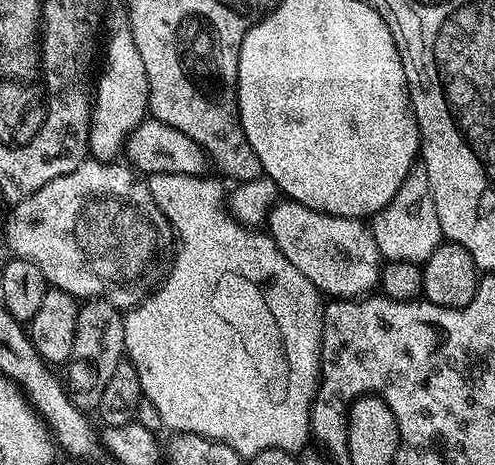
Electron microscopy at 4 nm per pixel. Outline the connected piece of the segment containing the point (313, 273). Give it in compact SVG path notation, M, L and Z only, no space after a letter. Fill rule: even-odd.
M284 199L268 215L266 229L283 256L310 278L321 294L330 294L334 299L355 299L377 288L382 256L371 228L361 220L318 213L300 202Z

